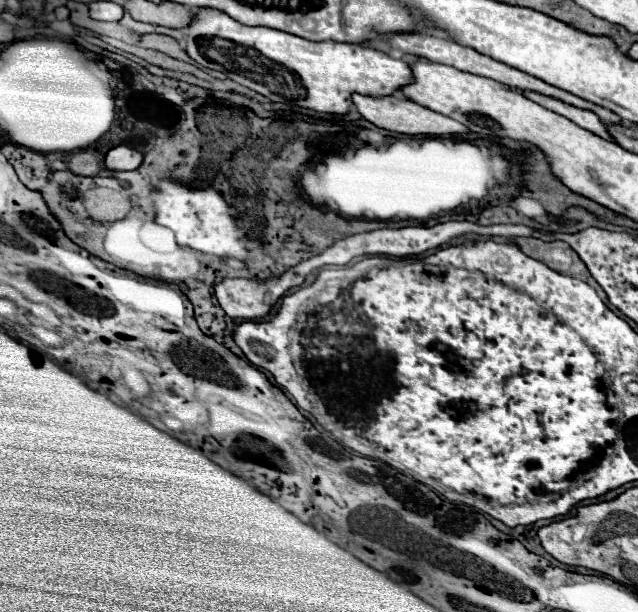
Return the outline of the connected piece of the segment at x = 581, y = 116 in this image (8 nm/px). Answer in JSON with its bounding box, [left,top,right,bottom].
[524,91,612,141]

